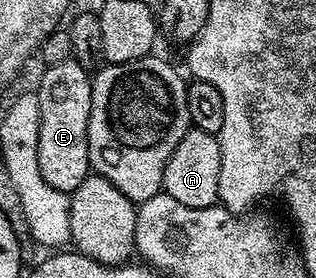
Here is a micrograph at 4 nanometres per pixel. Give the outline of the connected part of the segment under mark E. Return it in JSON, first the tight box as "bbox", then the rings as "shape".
{"bbox":[36,60,92,195],"shape":[[[80,60],[63,62],[47,67],[40,75],[37,86],[38,140],[36,159],[40,161],[42,176],[58,192],[71,195],[73,190],[86,180],[90,173],[88,164],[88,125],[92,103],[92,78],[84,71],[85,63]]]}

